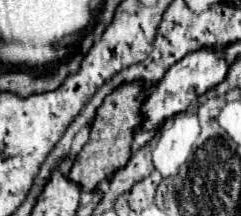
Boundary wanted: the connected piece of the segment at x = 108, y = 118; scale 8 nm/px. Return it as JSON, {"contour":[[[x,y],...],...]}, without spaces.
{"contour":[[[141,82],[123,84],[117,90],[113,90],[99,106],[97,116],[93,120],[91,134],[89,134],[89,142],[77,154],[67,174],[67,178],[71,178],[71,182],[75,182],[83,192],[93,192],[99,182],[107,180],[129,162],[129,146],[133,142],[137,126],[141,124],[141,102],[137,100],[137,96],[143,90],[145,86]]]}

